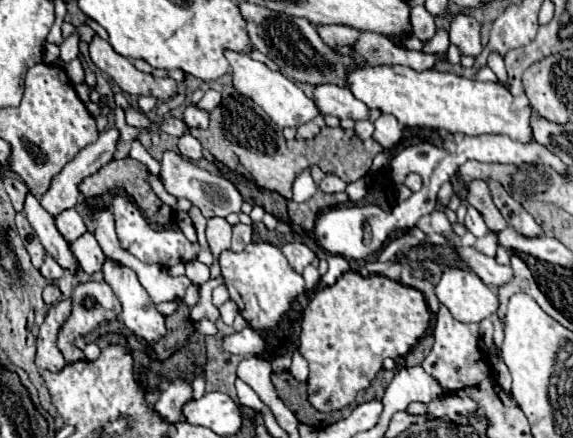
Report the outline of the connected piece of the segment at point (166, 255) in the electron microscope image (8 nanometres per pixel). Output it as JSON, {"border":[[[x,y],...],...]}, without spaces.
{"border":[[[117,196],[111,204],[113,216],[115,216],[115,232],[117,232],[117,240],[119,240],[121,248],[125,248],[133,256],[137,256],[141,262],[161,264],[161,266],[173,266],[179,262],[189,262],[191,258],[197,256],[199,244],[191,244],[181,230],[171,230],[171,228],[155,230],[149,226],[149,222],[145,218],[141,218],[139,212],[137,214],[129,212],[129,204],[135,204],[135,202],[127,196]]]}

